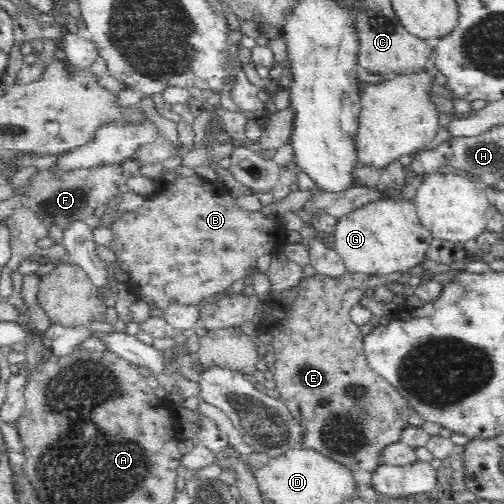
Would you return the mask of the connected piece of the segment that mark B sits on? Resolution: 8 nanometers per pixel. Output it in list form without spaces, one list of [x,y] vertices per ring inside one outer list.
[[[186,176],[180,177],[176,180],[176,184],[172,186],[163,186],[158,188],[155,194],[152,194],[150,198],[144,199],[143,205],[140,205],[136,210],[122,211],[120,215],[115,215],[115,222],[110,227],[112,234],[114,234],[114,240],[108,248],[116,255],[118,260],[124,265],[130,267],[128,271],[130,279],[134,283],[134,292],[136,292],[136,298],[141,299],[148,303],[150,308],[160,309],[162,312],[171,306],[173,303],[185,305],[185,306],[202,306],[208,298],[216,296],[221,292],[226,292],[228,288],[232,288],[232,284],[237,280],[250,278],[252,274],[258,269],[258,258],[264,256],[270,252],[270,247],[273,244],[273,235],[278,234],[280,223],[278,220],[268,218],[259,211],[248,211],[246,208],[240,208],[237,205],[236,200],[232,195],[218,194],[216,186],[203,182],[200,177]]]

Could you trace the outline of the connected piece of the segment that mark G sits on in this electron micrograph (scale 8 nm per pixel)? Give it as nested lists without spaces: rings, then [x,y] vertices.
[[[390,194],[388,197],[365,204],[362,208],[354,210],[352,214],[338,219],[335,237],[330,243],[342,258],[347,271],[368,276],[384,276],[394,272],[401,272],[405,275],[408,269],[425,262],[433,240],[432,233],[420,222],[414,200],[406,200],[406,198]]]

